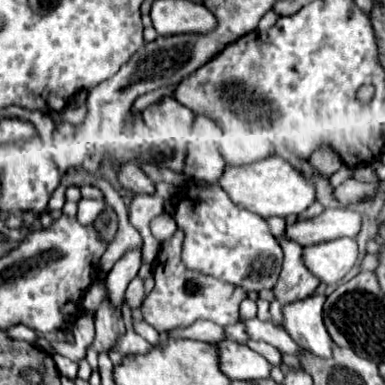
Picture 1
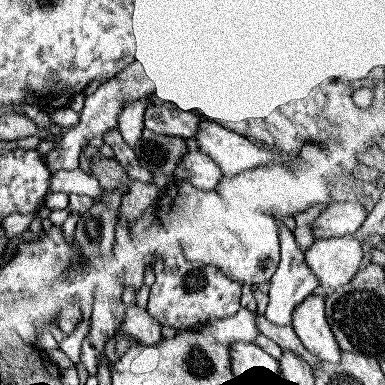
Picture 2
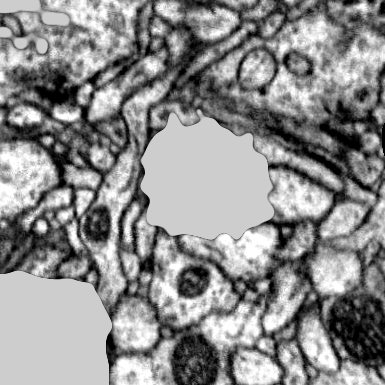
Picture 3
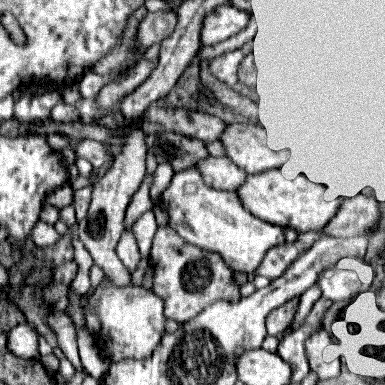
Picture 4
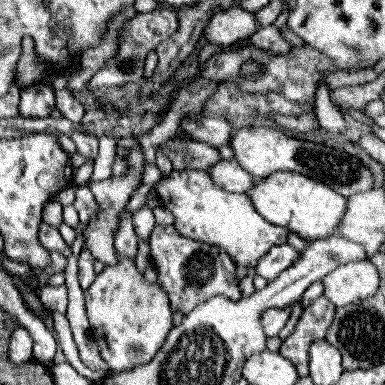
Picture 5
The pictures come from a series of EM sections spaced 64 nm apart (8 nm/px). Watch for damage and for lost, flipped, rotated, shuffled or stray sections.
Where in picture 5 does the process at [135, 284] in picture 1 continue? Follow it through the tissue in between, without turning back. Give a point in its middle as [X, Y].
[126, 242]

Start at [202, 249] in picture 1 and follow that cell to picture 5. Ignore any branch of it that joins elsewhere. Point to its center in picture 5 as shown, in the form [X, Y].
[203, 212]

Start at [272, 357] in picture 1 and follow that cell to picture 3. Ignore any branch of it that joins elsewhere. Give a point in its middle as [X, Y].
[267, 345]

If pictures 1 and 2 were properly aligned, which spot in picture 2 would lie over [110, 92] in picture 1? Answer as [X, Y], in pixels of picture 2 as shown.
[111, 95]

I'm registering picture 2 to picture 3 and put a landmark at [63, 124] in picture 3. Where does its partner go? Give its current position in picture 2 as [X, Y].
[57, 128]

